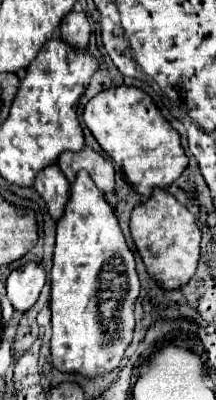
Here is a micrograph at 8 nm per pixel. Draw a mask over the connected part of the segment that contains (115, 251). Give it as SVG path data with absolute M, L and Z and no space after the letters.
M80 171L76 181L72 183L70 199L66 203L64 215L58 221L50 287L52 365L62 373L80 373L88 379L96 379L114 371L120 365L126 347L132 343L134 303L140 295L140 279L136 273L134 253L130 251L122 235L122 229L112 207L84 171Z

